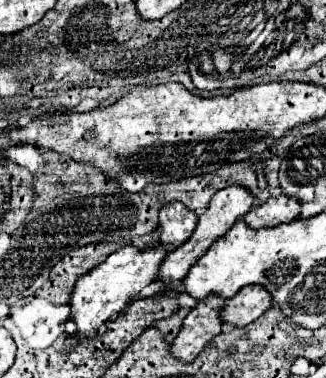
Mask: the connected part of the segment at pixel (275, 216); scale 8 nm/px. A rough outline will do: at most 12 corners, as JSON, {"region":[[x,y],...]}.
{"region":[[284,194],[254,206],[242,220],[250,228],[298,218],[298,200]]}

